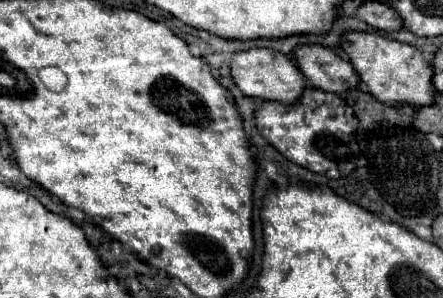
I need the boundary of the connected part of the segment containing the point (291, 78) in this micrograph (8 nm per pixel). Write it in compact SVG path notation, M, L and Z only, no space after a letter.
M248 48L248 50L236 52L230 62L230 76L246 96L252 96L258 100L278 100L288 104L288 102L294 102L306 88L306 80L302 78L294 62L270 48Z

